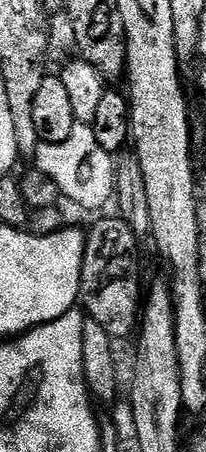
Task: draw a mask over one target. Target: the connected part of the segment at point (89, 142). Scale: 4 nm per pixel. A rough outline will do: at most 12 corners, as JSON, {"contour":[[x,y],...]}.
{"contour":[[91,126],[33,158],[60,194],[83,209],[115,195],[117,161]]}

